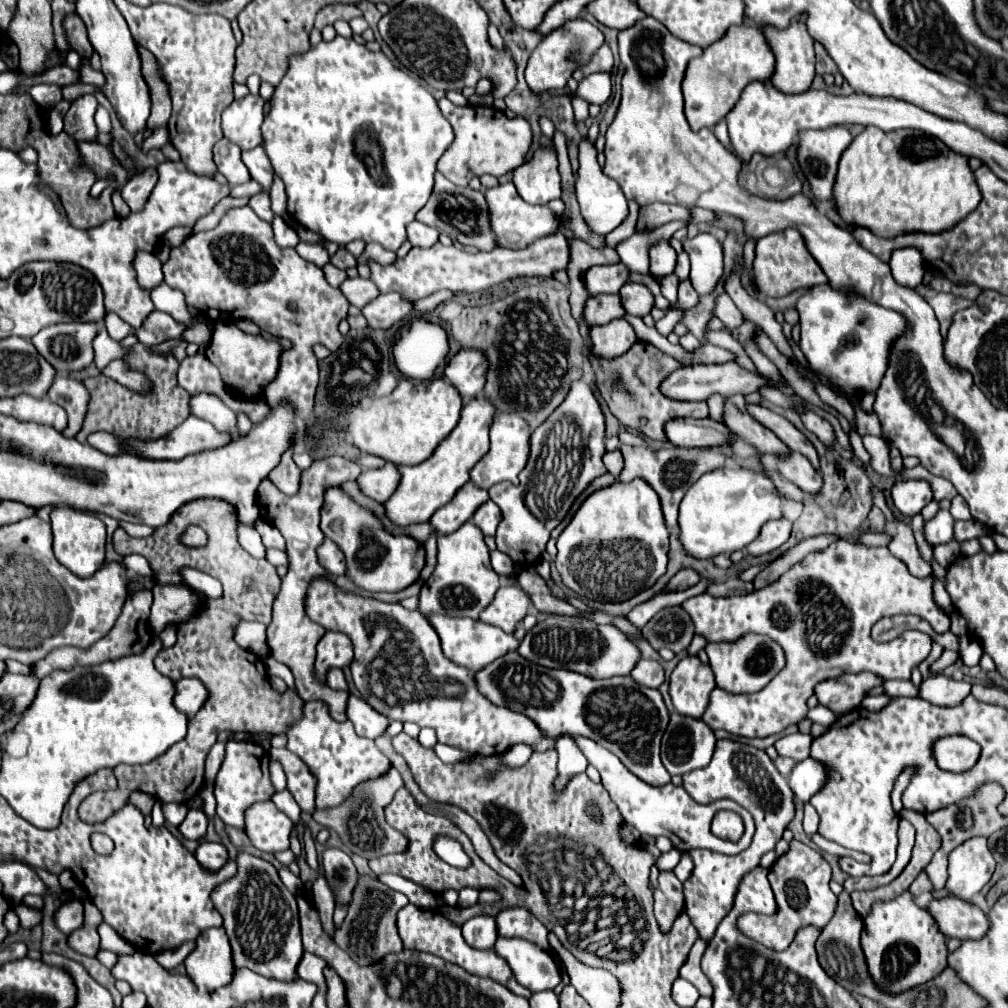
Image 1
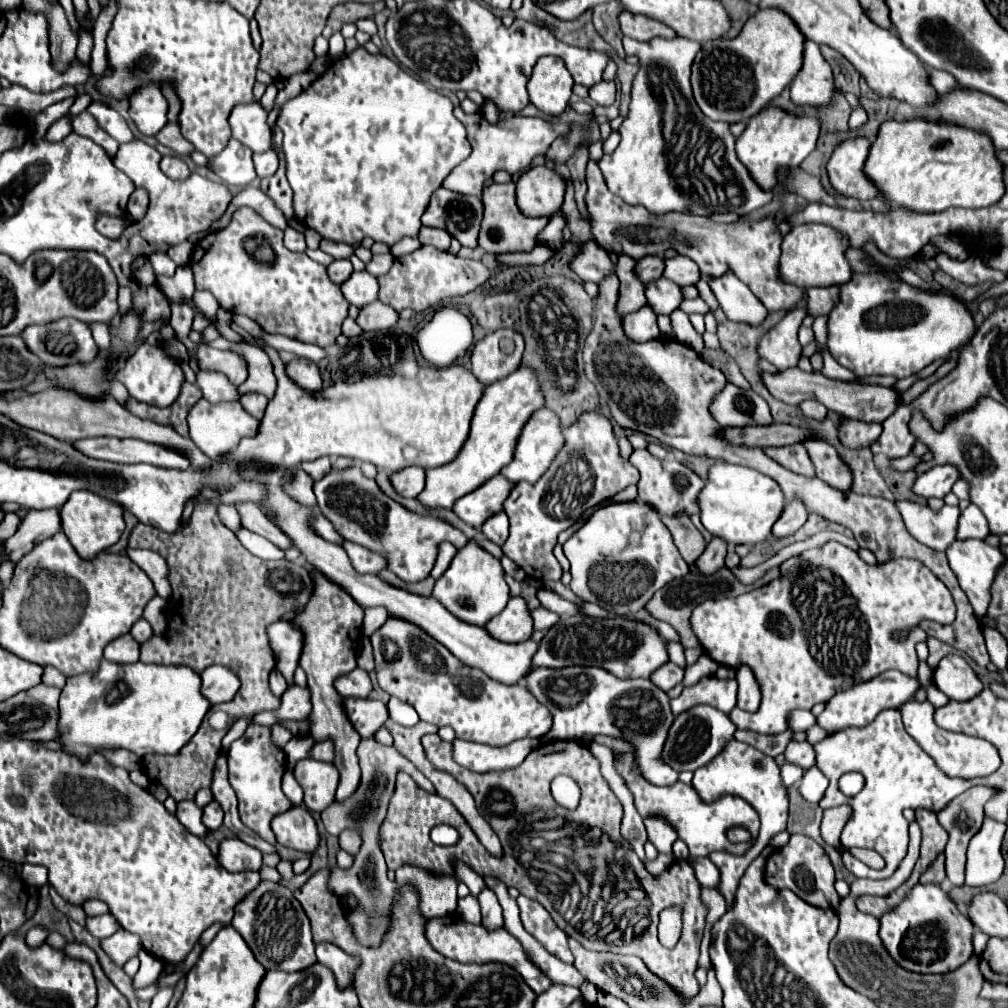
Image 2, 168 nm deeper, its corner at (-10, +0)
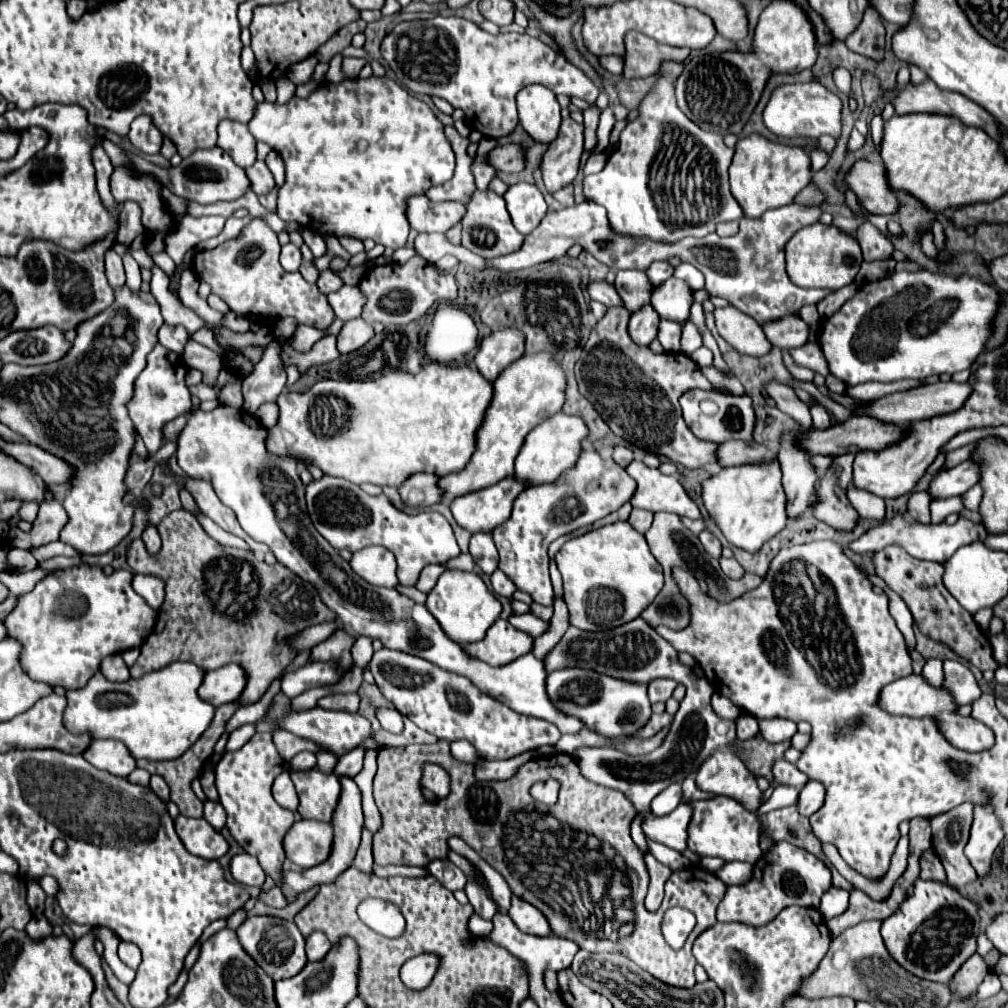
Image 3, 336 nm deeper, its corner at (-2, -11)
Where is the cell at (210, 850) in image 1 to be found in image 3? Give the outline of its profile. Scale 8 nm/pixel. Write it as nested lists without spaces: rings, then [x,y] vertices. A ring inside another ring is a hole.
[[[240,853],[240,855],[234,855],[230,859],[230,865],[228,865],[228,871],[230,875],[242,883],[242,885],[252,885],[252,887],[262,887],[264,883],[264,869],[260,867],[258,859],[254,859],[252,855],[246,855],[246,853]]]

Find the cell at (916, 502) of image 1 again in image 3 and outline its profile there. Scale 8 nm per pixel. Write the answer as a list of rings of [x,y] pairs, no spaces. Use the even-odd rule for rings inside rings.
[[[964,461],[954,469],[940,471],[928,485],[928,495],[932,499],[946,499],[954,495],[962,495],[972,485],[978,483],[978,465],[972,461]]]

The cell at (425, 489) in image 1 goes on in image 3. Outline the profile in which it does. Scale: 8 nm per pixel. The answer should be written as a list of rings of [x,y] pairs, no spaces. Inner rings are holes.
[[[550,353],[522,355],[500,373],[492,387],[494,395],[484,413],[484,421],[476,431],[476,449],[470,461],[466,463],[464,471],[440,477],[436,483],[442,491],[442,501],[452,501],[456,497],[498,483],[506,479],[506,475],[512,475],[514,459],[524,443],[524,437],[546,417],[558,413],[564,403],[564,373]]]

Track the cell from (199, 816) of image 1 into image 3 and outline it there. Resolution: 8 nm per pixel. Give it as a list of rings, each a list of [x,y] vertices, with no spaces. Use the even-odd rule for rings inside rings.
[[[206,801],[204,803],[204,819],[216,829],[220,831],[226,823],[226,813],[224,813],[224,807],[220,803],[214,803],[214,801]]]

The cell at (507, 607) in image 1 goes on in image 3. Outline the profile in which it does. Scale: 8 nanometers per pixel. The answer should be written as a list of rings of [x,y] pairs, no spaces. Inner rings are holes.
[[[498,619],[482,641],[468,643],[464,649],[484,663],[506,665],[520,655],[526,655],[532,649],[532,639],[526,633],[514,629],[506,619]]]

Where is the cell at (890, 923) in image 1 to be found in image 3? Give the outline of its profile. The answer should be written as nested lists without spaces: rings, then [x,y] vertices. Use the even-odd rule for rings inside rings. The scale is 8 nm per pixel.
[[[918,879],[906,903],[882,921],[880,933],[890,957],[908,973],[928,981],[950,983],[954,973],[976,951],[976,909],[970,899],[948,887],[948,883]]]

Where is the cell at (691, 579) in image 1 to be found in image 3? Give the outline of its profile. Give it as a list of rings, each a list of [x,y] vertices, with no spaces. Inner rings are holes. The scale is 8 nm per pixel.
[[[702,531],[700,533],[700,541],[702,541],[702,545],[704,545],[704,549],[706,549],[706,553],[710,557],[714,557],[714,559],[720,559],[722,557],[722,545],[720,545],[720,541],[712,533]]]

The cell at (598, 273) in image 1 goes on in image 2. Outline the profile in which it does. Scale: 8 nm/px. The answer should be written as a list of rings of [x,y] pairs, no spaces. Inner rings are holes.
[[[644,256],[636,266],[636,274],[640,280],[648,284],[650,280],[658,280],[662,276],[662,268],[664,268],[662,256]]]

